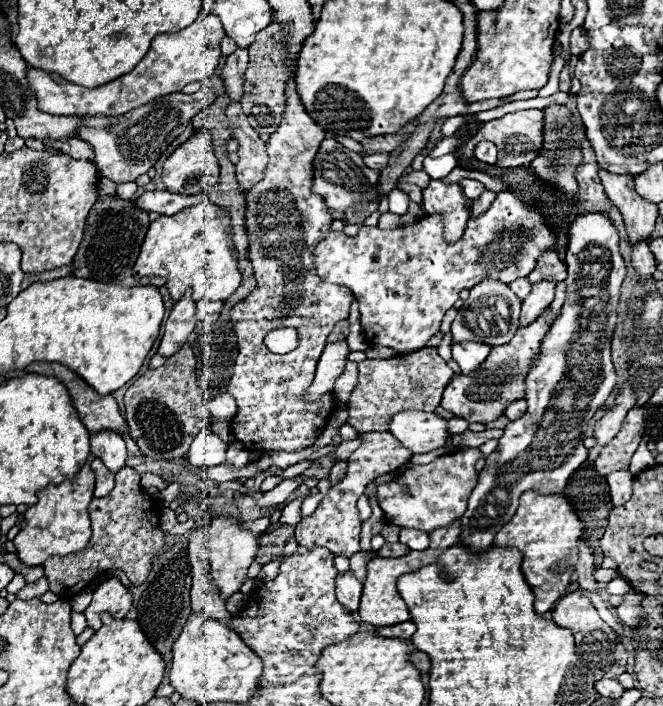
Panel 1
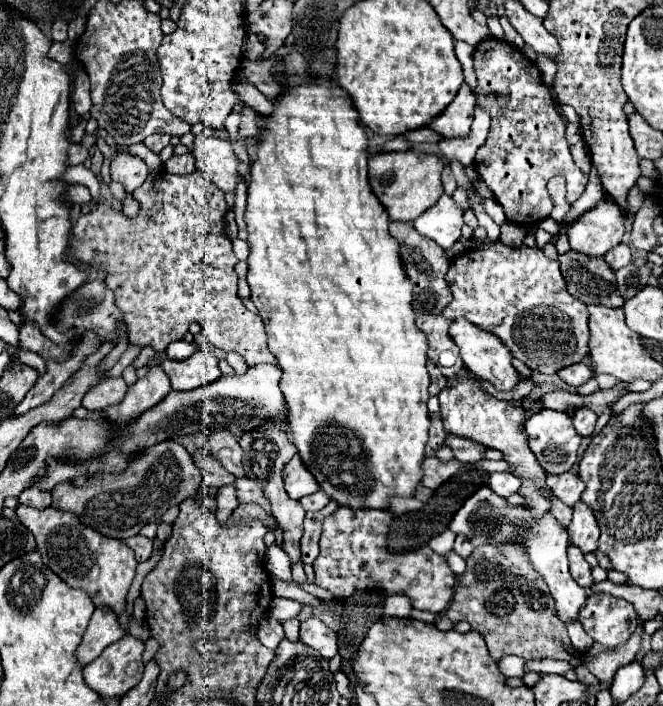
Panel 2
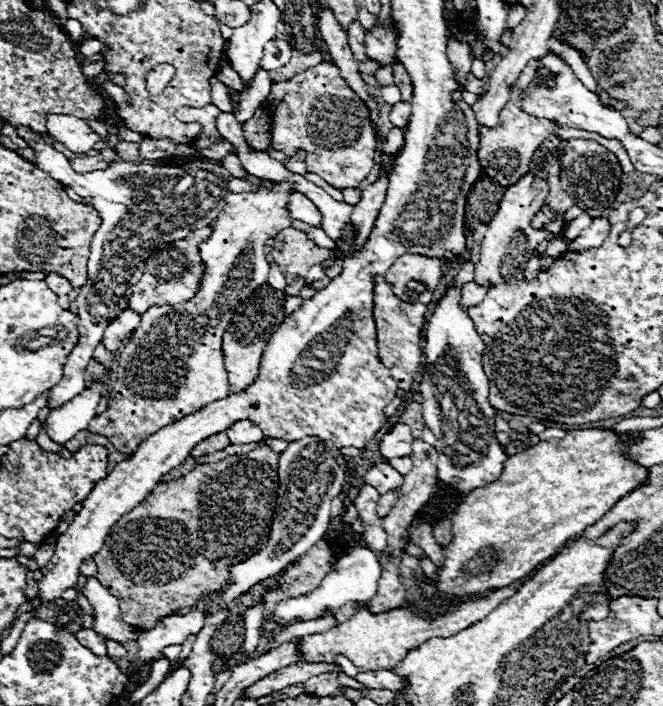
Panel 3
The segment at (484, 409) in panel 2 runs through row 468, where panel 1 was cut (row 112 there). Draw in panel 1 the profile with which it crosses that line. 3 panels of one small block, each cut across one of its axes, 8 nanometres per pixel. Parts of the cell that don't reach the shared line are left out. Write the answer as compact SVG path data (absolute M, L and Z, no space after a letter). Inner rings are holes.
M532 108L532 110L520 110L520 112L506 114L498 120L490 120L478 130L476 136L467 139L458 148L458 152L464 157L475 160L473 151L480 140L488 140L498 146L498 150L500 150L498 166L526 166L536 158L536 154L540 154L540 150L544 146L544 114L542 114L542 110Z

